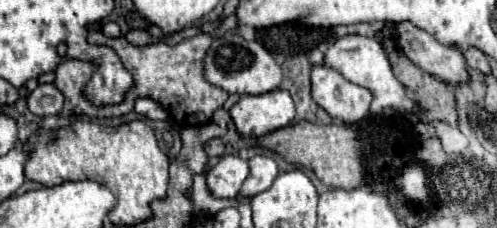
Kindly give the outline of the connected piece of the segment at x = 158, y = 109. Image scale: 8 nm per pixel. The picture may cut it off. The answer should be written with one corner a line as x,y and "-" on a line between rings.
136,98
134,102
134,110
146,118
152,118
152,120
166,120
168,114
166,110
160,106
160,102
156,102
154,98

